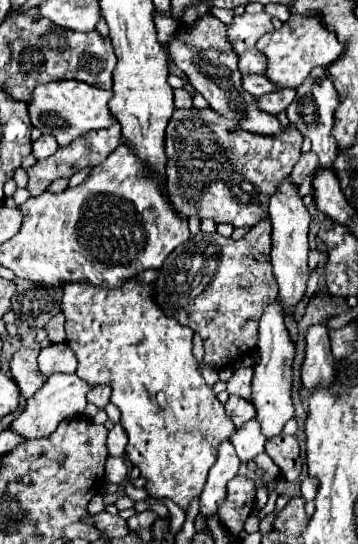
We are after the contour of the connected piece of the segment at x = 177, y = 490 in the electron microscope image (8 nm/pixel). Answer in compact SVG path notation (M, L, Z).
M134 280L118 288L80 282L64 284L62 312L66 316L66 342L78 356L76 374L82 380L86 374L86 382L90 384L108 384L112 388L112 404L120 408L120 424L128 434L126 458L140 470L140 476L146 480L144 488L150 496L170 498L182 510L188 510L190 502L200 496L206 484L208 470L218 458L218 446L230 440L230 434L236 430L224 412L224 404L218 402L214 390L204 382L198 370L198 360L192 354L194 332L166 318L150 298L150 286L138 286Z

